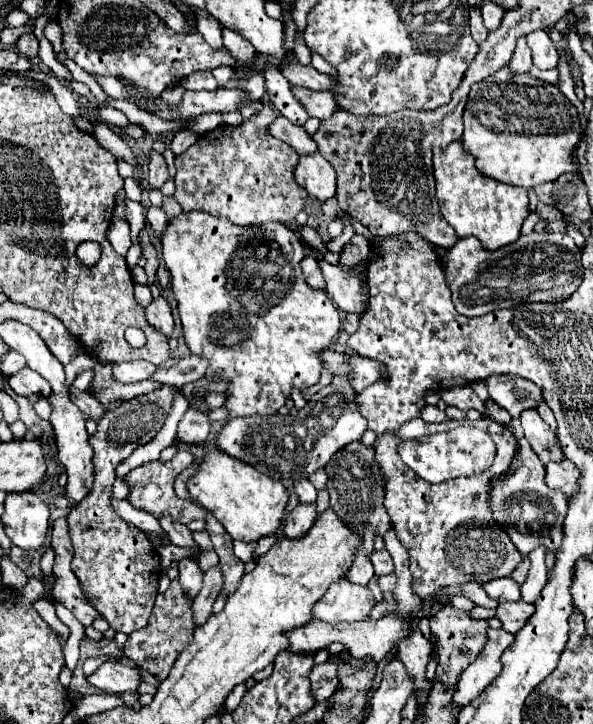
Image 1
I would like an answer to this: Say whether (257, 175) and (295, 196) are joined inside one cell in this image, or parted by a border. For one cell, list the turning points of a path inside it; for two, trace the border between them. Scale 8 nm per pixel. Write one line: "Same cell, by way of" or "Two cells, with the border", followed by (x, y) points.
Same cell, by way of (278, 182)

